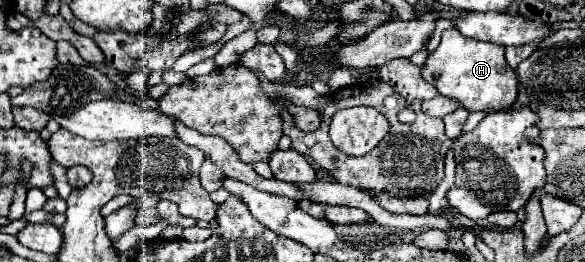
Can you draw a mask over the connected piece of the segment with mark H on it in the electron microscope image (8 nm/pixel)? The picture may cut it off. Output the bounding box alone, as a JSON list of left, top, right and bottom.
[422,27,518,111]

